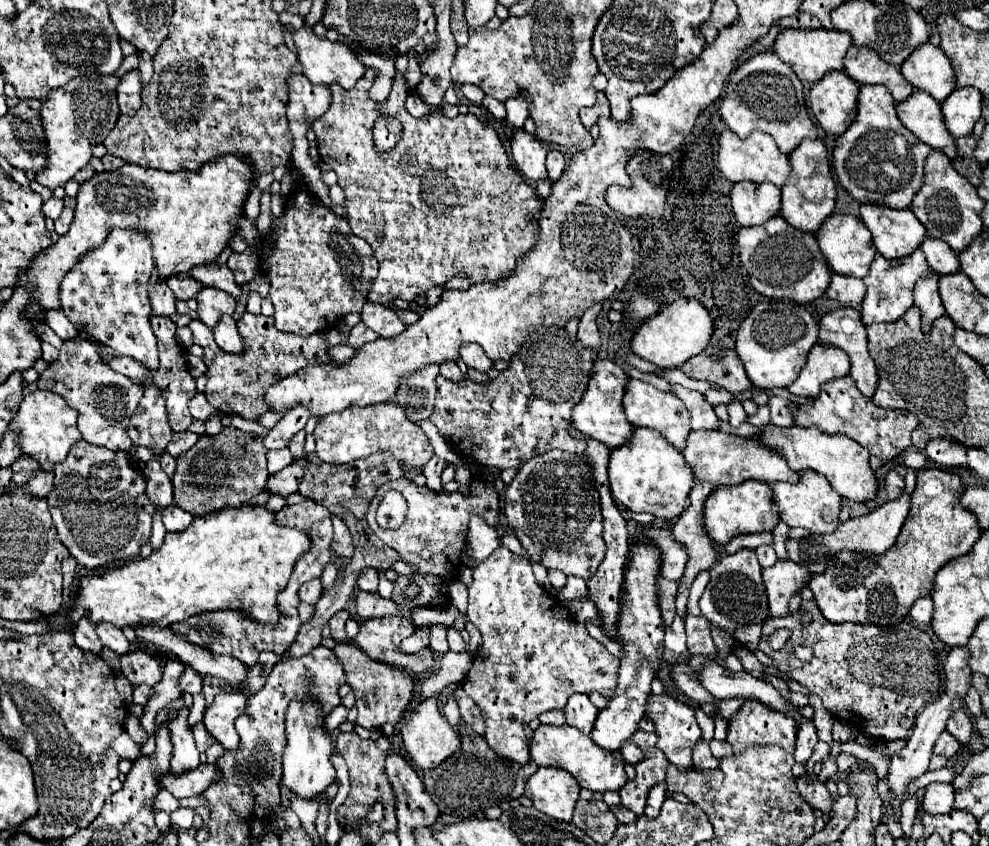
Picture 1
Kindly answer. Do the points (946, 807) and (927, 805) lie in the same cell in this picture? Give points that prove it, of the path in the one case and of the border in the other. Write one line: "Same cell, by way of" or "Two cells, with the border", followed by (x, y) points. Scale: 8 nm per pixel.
Same cell, by way of (940, 798)

